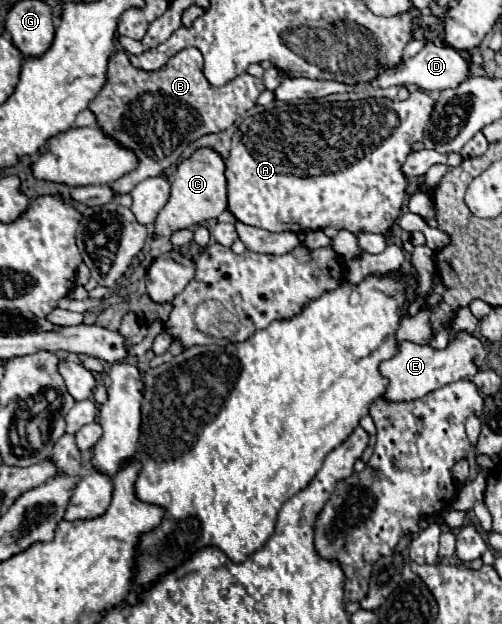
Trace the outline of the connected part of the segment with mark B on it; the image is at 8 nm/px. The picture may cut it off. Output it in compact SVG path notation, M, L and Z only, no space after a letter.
M196 48L180 50L176 56L172 56L172 60L168 60L168 64L164 64L164 68L160 68L156 72L146 72L146 70L132 68L132 64L128 60L128 54L126 52L116 52L110 58L110 64L108 64L108 82L98 92L98 96L90 102L90 110L98 116L100 130L106 136L116 138L122 146L134 150L140 164L138 164L136 170L132 170L130 174L116 180L112 184L112 188L118 194L126 194L138 182L142 182L146 176L164 174L164 170L168 166L178 162L178 158L182 156L182 152L186 150L186 146L190 142L198 140L204 134L212 134L212 132L220 132L220 130L230 128L246 110L250 110L256 104L260 92L264 92L264 90L266 90L266 86L264 86L262 78L254 78L246 72L236 76L234 80L230 80L228 84L224 84L220 88L208 84L208 80L204 78L204 60L202 60L202 54Z

